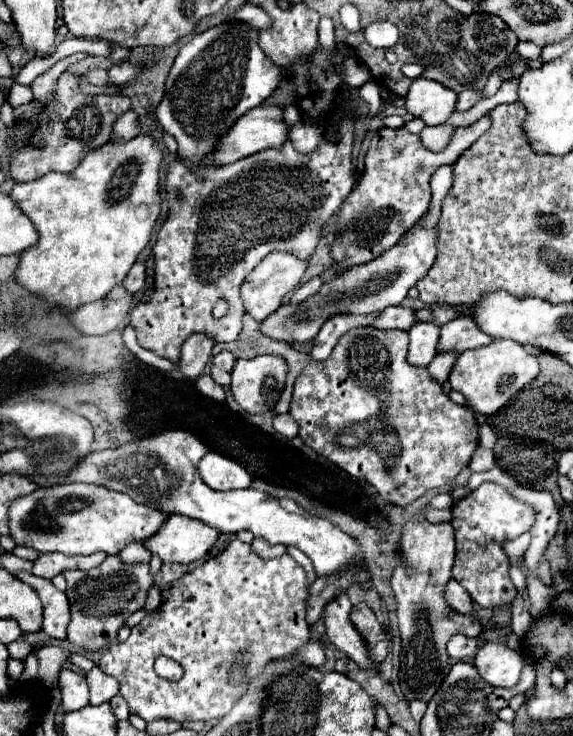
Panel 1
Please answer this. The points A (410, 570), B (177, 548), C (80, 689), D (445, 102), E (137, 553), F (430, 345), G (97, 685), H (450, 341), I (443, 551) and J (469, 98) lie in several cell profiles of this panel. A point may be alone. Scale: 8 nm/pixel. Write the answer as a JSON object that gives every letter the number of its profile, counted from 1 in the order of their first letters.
{"A":1,"B":2,"C":3,"D":4,"E":5,"F":6,"G":7,"H":8,"I":1,"J":9}

